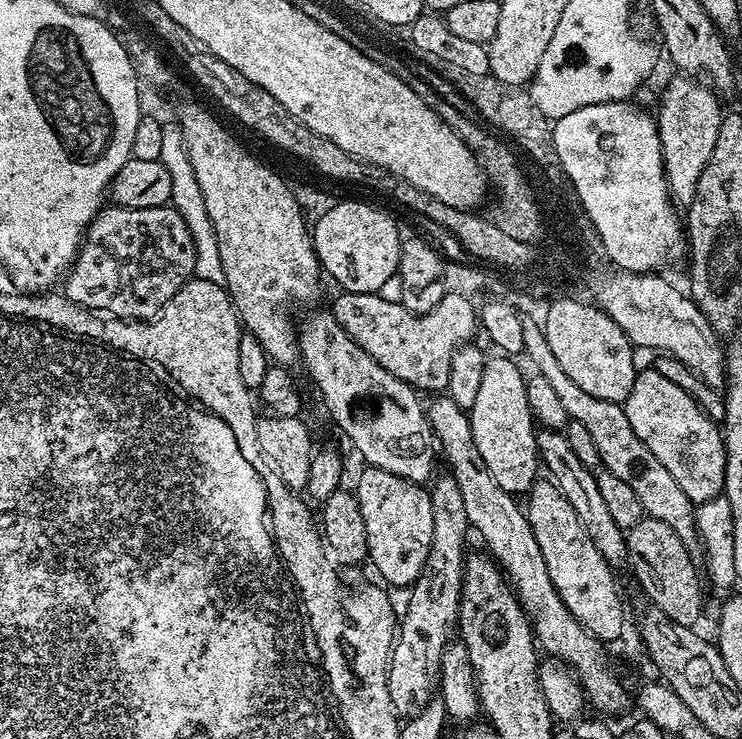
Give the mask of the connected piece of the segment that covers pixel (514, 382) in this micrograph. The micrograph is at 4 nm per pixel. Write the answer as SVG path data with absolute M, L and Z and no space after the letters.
M504 354L485 359L482 383L470 410L474 443L486 462L486 470L502 490L513 494L527 494L541 471L540 454L536 451L538 425L532 419L530 402L526 398L526 376L520 373L515 359Z

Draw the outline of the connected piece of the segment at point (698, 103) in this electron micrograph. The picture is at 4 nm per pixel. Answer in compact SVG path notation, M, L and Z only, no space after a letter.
M683 74L673 77L660 96L660 113L655 113L654 119L660 135L668 194L673 204L687 206L694 198L706 162L710 162L710 154L714 154L714 142L718 142L721 97L699 79Z

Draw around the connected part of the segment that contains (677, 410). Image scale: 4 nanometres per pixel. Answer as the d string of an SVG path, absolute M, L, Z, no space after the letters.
M648 366L645 372L644 369L637 371L636 381L623 406L630 426L634 426L634 434L638 434L650 454L670 470L674 482L682 486L693 505L699 506L723 493L726 450L721 425L711 420L682 386L674 386L670 378L658 374L656 367Z

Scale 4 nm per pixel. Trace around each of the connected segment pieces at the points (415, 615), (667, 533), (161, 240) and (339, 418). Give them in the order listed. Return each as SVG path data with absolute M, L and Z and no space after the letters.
M451 473L442 474L437 475L429 487L434 521L430 553L419 578L411 585L410 598L398 622L388 665L388 689L392 708L397 715L404 718L415 716L435 697L439 687L441 654L459 623L466 559L463 544L470 525L457 482Z
M645 518L627 529L628 563L642 591L648 595L648 604L658 606L666 618L691 628L699 625L700 615L704 612L704 588L700 585L700 576L696 573L693 553L670 530L670 526L661 520Z
M171 205L146 210L104 206L84 233L80 251L63 281L62 292L70 302L97 314L147 322L155 319L182 285L195 275L195 257L190 230Z
M331 311L316 312L298 324L299 359L316 383L332 420L348 435L348 440L364 455L364 464L398 474L411 484L431 481L432 459L438 456L432 424L417 389L394 378L390 370L378 366L354 338L337 322Z

